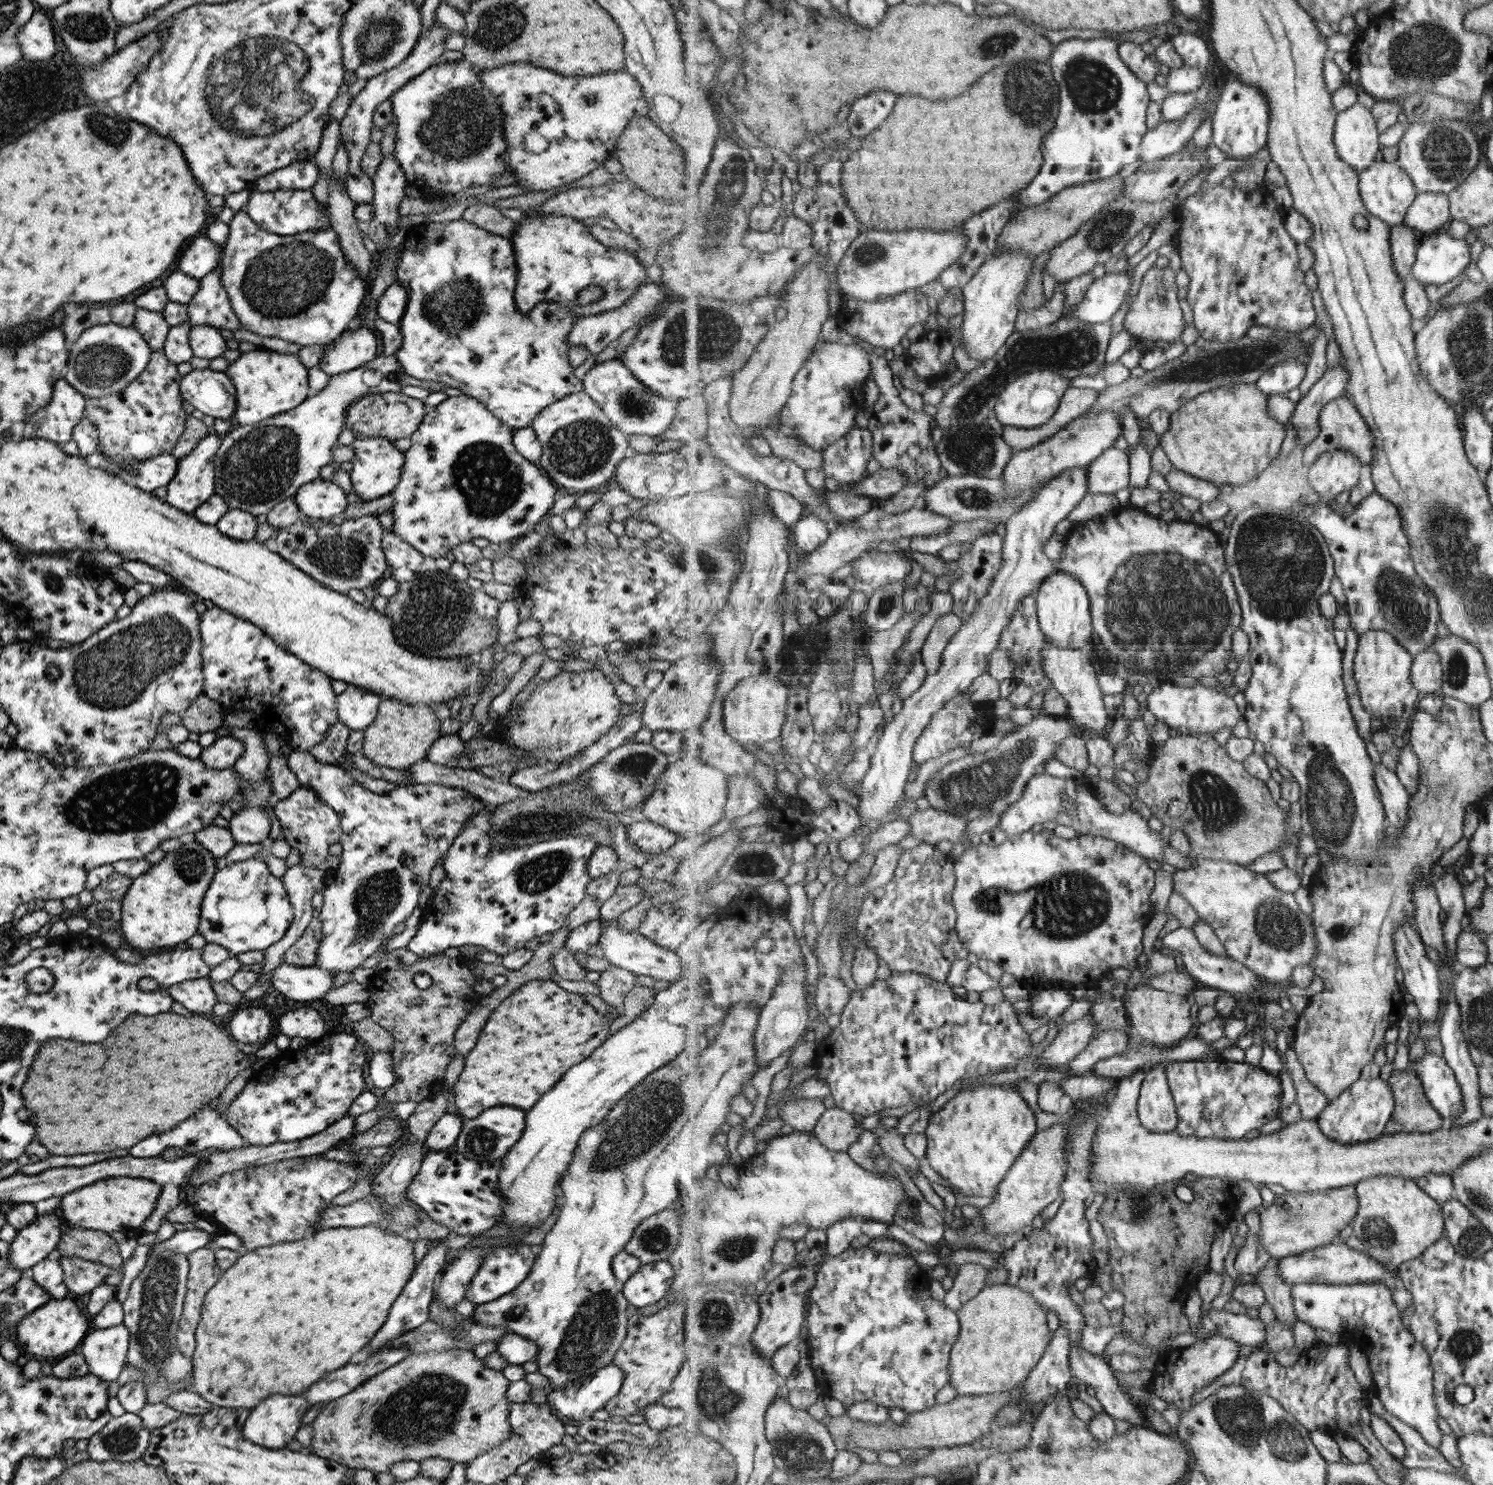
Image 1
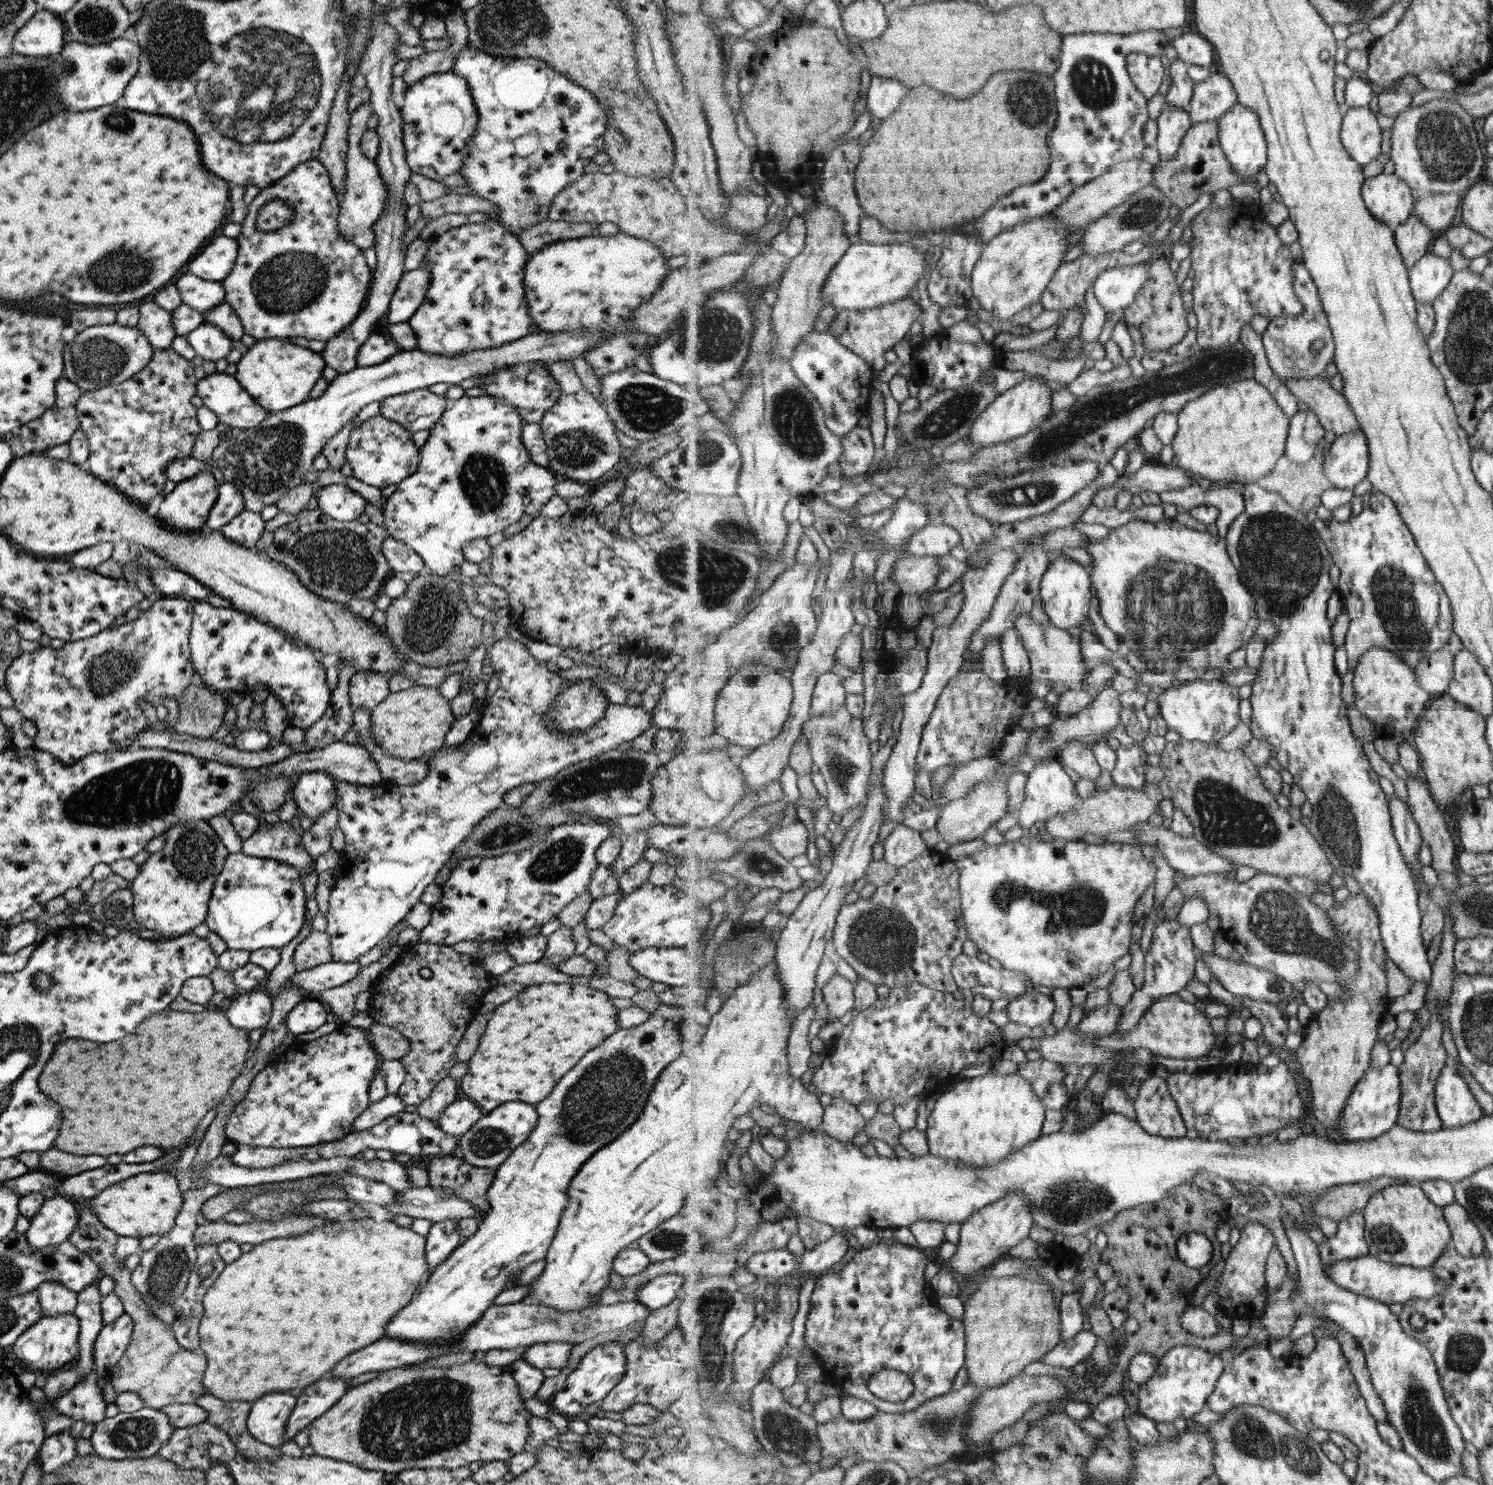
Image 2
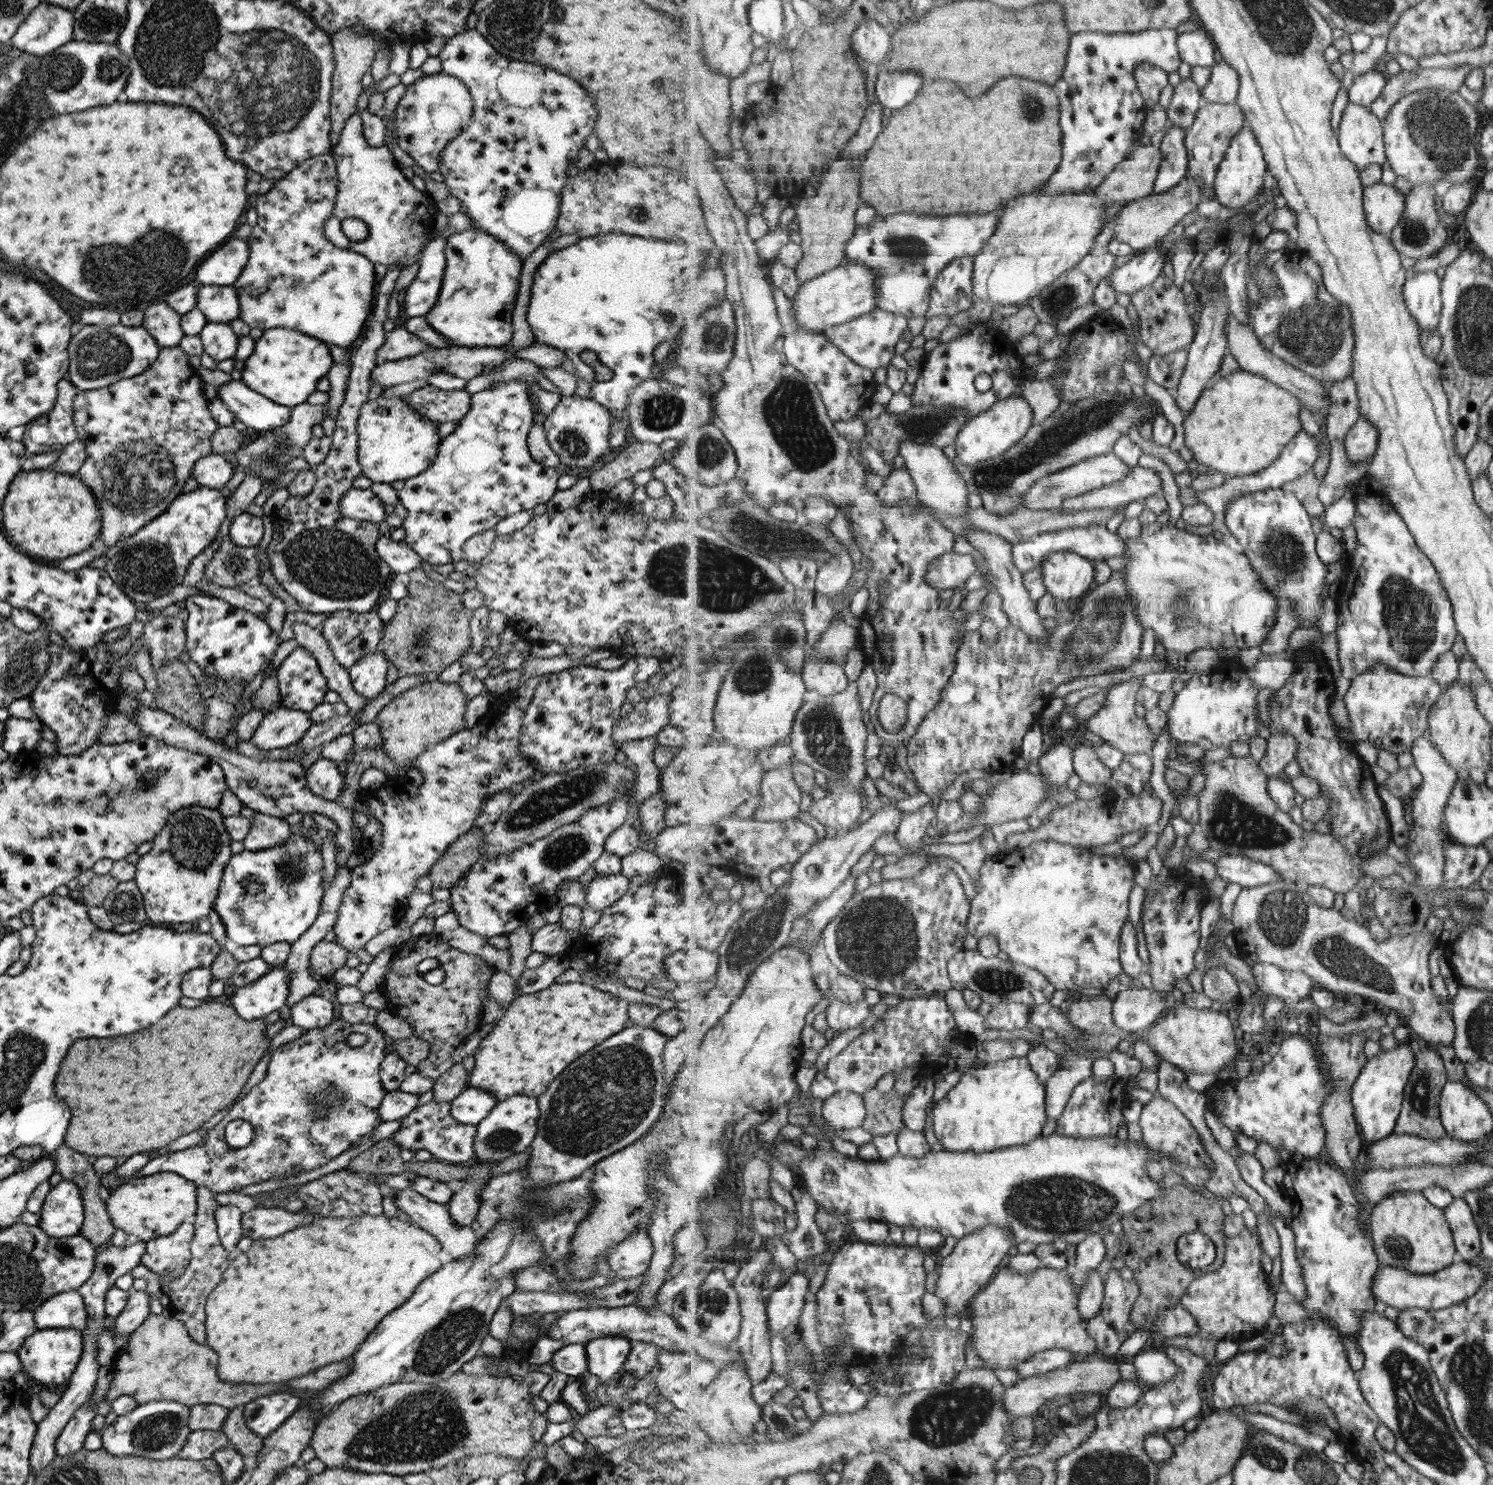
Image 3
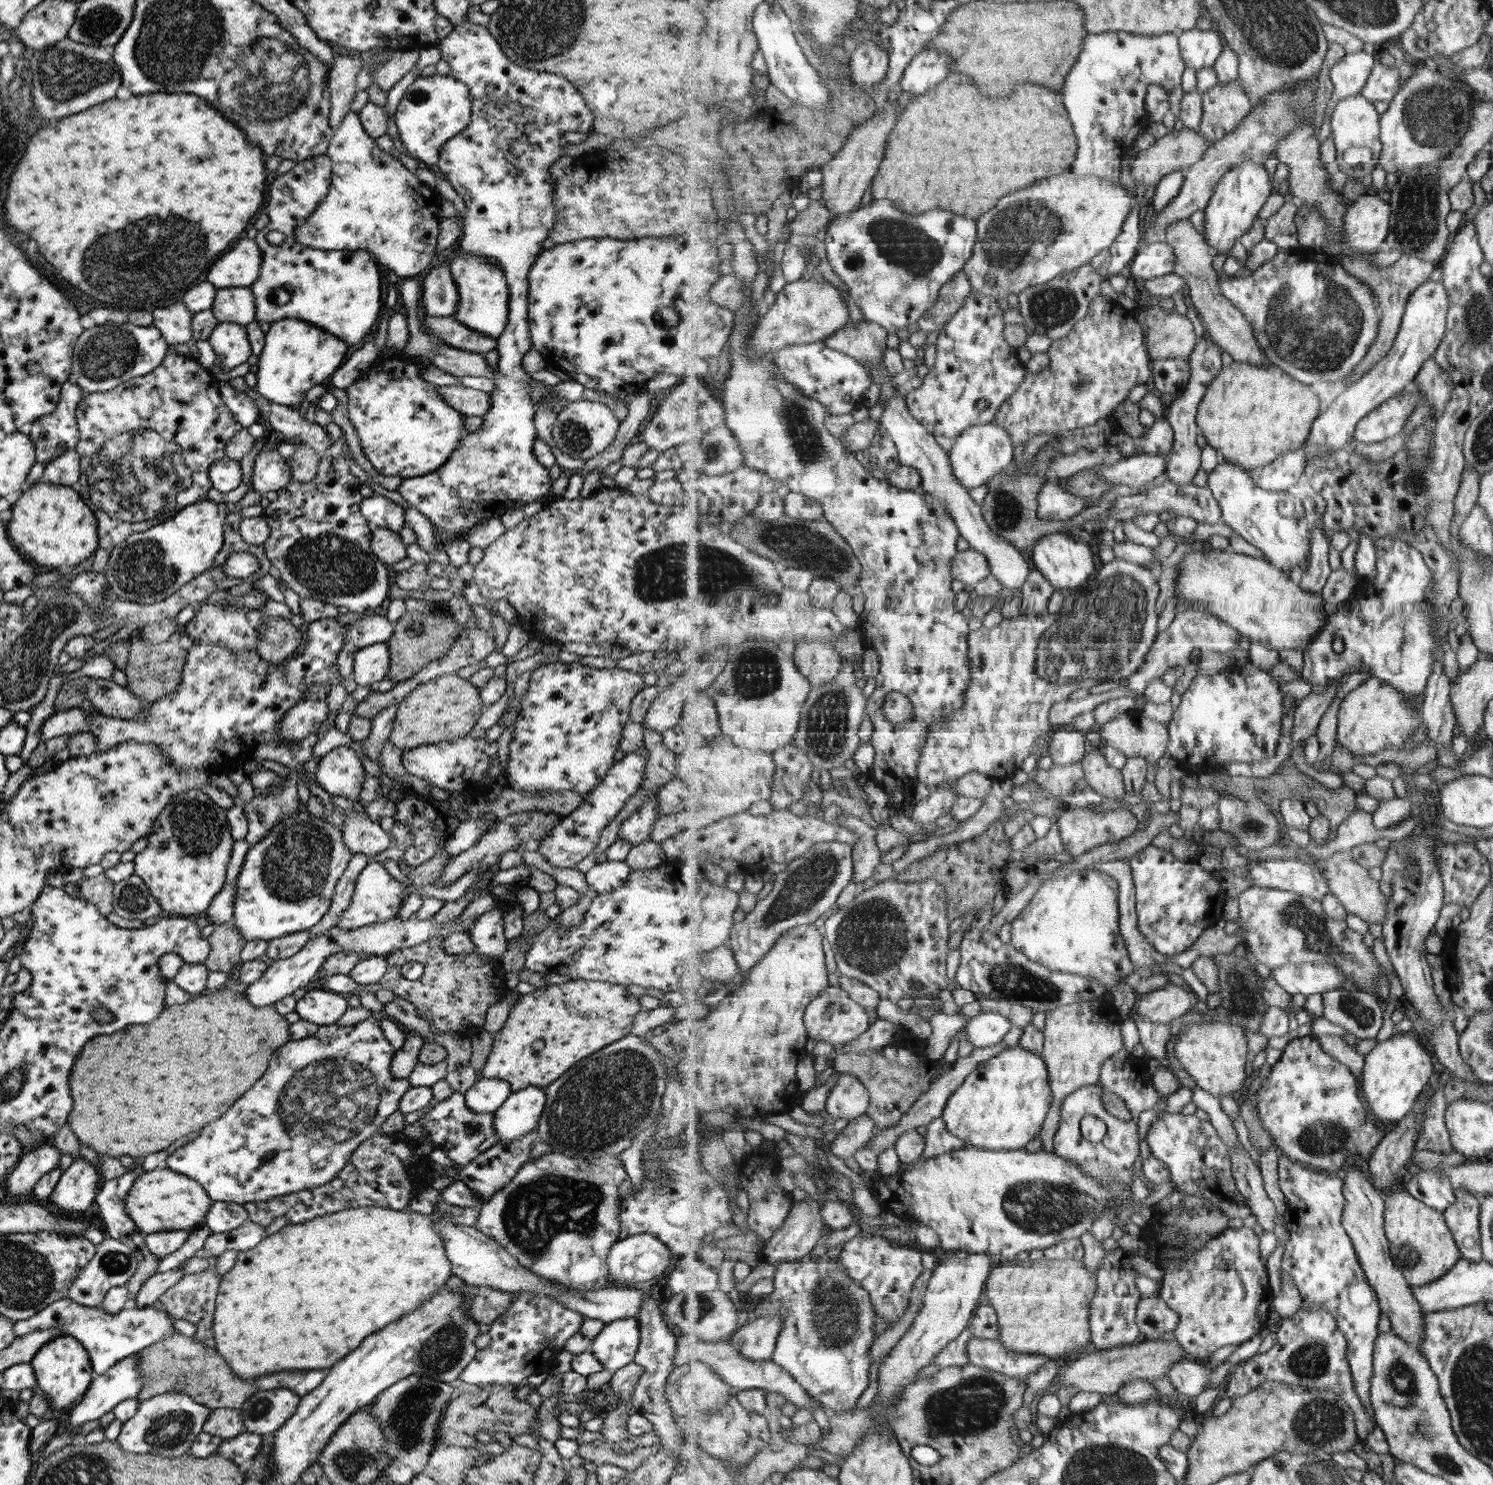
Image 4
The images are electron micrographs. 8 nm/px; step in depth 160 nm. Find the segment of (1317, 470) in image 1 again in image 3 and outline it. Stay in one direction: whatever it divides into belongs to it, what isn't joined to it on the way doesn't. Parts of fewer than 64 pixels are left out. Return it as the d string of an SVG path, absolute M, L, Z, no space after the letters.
M1360 415L1345 437L1345 449L1353 463L1365 463L1373 457L1379 448L1377 427Z

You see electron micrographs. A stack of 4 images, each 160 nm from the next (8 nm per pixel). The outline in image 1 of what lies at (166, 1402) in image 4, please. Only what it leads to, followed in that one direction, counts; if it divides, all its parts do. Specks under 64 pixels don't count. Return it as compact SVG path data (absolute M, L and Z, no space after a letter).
M125 1413L118 1418L111 1418L87 1442L85 1451L94 1462L117 1460L133 1462L149 1444L149 1432L143 1428L141 1419L133 1413Z

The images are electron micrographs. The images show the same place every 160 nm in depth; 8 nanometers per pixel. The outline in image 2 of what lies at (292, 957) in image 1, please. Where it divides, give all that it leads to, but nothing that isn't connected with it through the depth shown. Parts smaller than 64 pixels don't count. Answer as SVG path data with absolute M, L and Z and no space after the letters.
M311 929L293 950L295 971L309 970L319 964L330 962L331 956L327 934Z

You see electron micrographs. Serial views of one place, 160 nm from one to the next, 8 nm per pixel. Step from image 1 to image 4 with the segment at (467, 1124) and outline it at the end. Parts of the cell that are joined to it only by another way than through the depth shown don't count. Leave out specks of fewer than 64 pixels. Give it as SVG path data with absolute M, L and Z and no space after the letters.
M528 1086L509 1096L494 1110L491 1128L496 1136L496 1142L503 1144L517 1140L536 1128L545 1095L543 1087Z

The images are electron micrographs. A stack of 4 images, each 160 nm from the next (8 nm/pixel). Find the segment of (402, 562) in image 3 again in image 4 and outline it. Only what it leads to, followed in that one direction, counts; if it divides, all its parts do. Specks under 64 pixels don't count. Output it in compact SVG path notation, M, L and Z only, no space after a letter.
M373 527L370 547L371 552L386 566L406 557L406 545L401 543L398 533L385 528Z

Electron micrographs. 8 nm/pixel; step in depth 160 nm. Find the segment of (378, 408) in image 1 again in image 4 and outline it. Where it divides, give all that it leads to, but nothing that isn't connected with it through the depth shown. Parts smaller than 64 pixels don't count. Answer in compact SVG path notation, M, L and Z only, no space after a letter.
M438 385L438 396L453 410L464 416L479 416L487 412L490 405L489 395L482 390L473 390L457 385Z

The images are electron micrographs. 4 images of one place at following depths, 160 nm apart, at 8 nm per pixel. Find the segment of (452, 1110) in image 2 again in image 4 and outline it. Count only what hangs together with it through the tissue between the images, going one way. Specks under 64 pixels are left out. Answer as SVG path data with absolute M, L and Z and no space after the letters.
M482 1078L462 1092L465 1106L471 1111L494 1112L509 1096L508 1082L495 1078Z

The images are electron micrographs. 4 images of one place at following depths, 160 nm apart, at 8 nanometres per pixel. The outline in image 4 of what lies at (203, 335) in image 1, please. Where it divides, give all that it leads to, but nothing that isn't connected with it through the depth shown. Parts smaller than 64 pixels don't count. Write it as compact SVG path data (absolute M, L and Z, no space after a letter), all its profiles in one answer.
M233 322L217 323L206 338L215 354L214 363L232 369L250 355L245 327Z

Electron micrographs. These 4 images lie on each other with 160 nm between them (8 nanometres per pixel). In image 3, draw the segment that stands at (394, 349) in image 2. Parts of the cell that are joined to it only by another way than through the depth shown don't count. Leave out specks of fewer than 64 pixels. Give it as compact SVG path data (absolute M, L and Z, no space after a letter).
M405 326L394 327L383 339L383 344L376 348L376 360L389 361L409 358L414 354L433 349L426 342L421 342Z

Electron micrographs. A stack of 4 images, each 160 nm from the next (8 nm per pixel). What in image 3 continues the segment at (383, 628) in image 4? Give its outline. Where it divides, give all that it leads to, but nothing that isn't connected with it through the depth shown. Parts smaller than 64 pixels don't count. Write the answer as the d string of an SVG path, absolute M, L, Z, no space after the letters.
M334 610L319 625L318 629L325 639L336 663L343 669L349 670L352 664L355 664L366 654L376 651L379 640L381 641L381 630L385 626L378 617L376 610L367 612L351 612L350 610Z

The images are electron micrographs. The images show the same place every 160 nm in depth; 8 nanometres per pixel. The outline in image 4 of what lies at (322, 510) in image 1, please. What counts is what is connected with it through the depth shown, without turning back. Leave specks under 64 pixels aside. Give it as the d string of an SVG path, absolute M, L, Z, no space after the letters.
M369 496L359 501L359 513L372 527L385 528L398 533L405 526L403 510L391 499Z

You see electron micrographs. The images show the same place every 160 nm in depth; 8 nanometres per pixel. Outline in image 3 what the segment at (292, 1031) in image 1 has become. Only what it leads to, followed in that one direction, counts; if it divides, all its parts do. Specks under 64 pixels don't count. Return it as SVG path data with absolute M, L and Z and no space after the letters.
M319 993L301 998L289 1007L290 1024L299 1026L303 1031L323 1027L331 1022L333 1006Z

